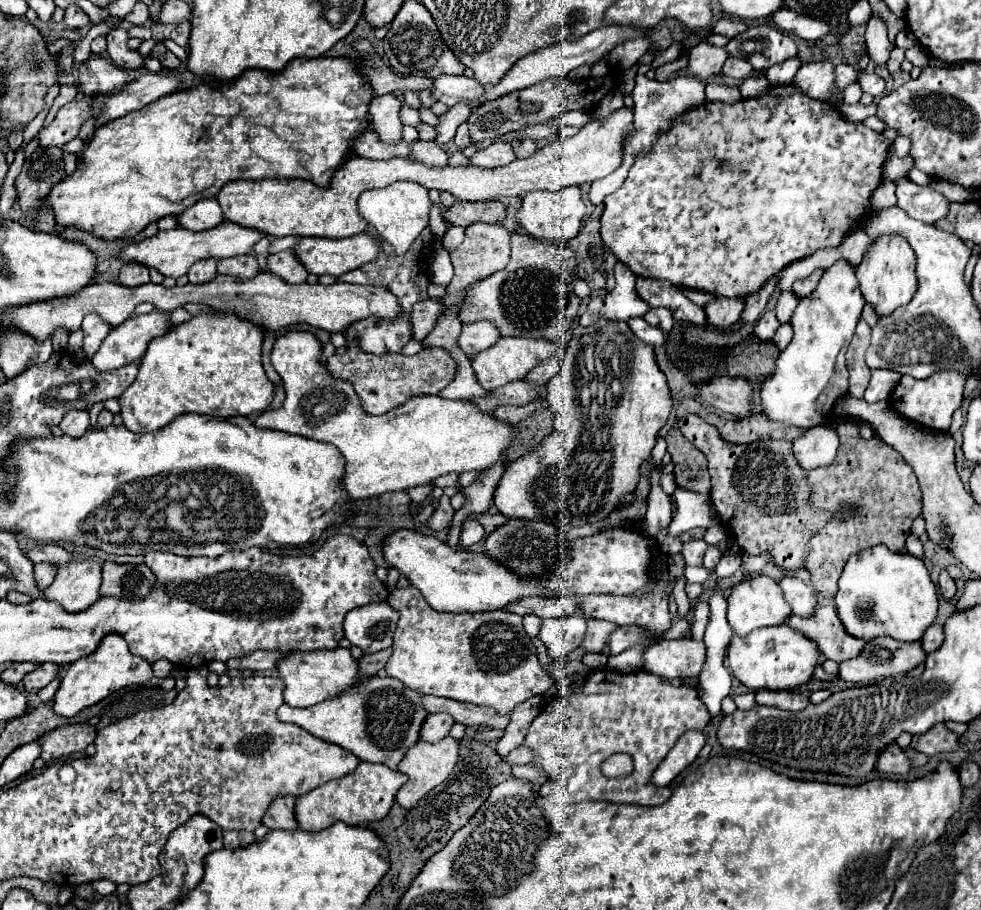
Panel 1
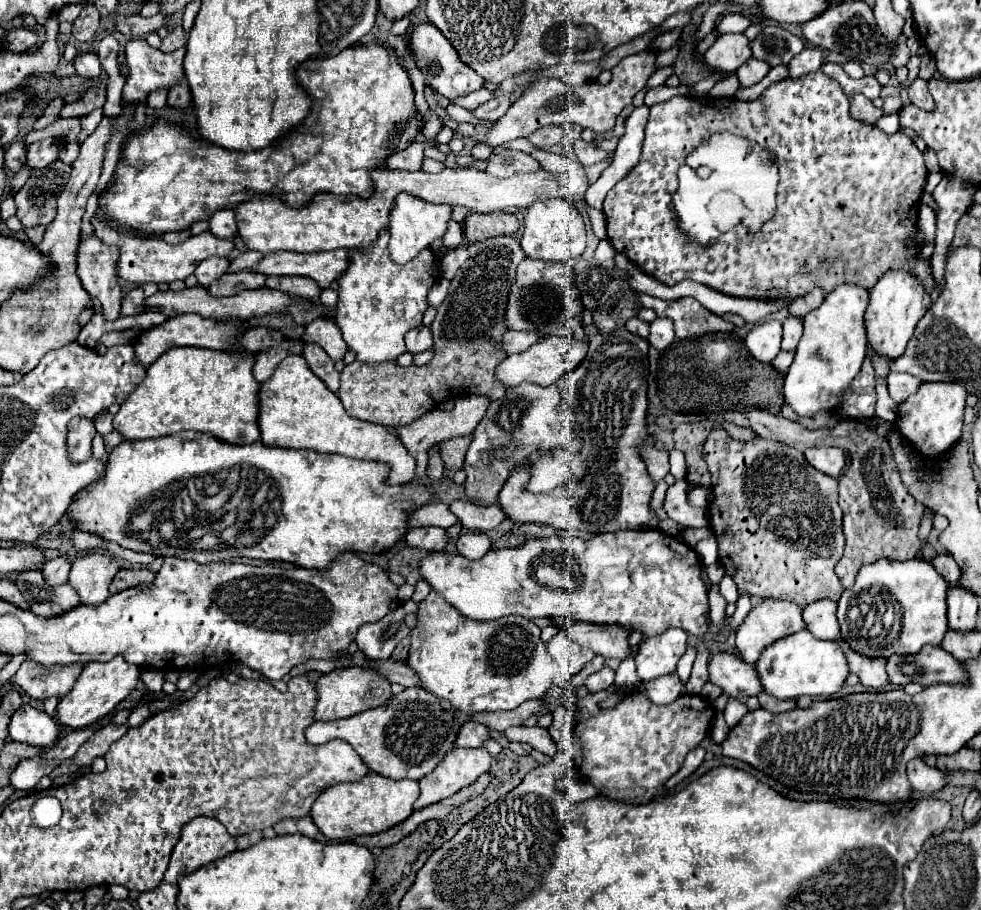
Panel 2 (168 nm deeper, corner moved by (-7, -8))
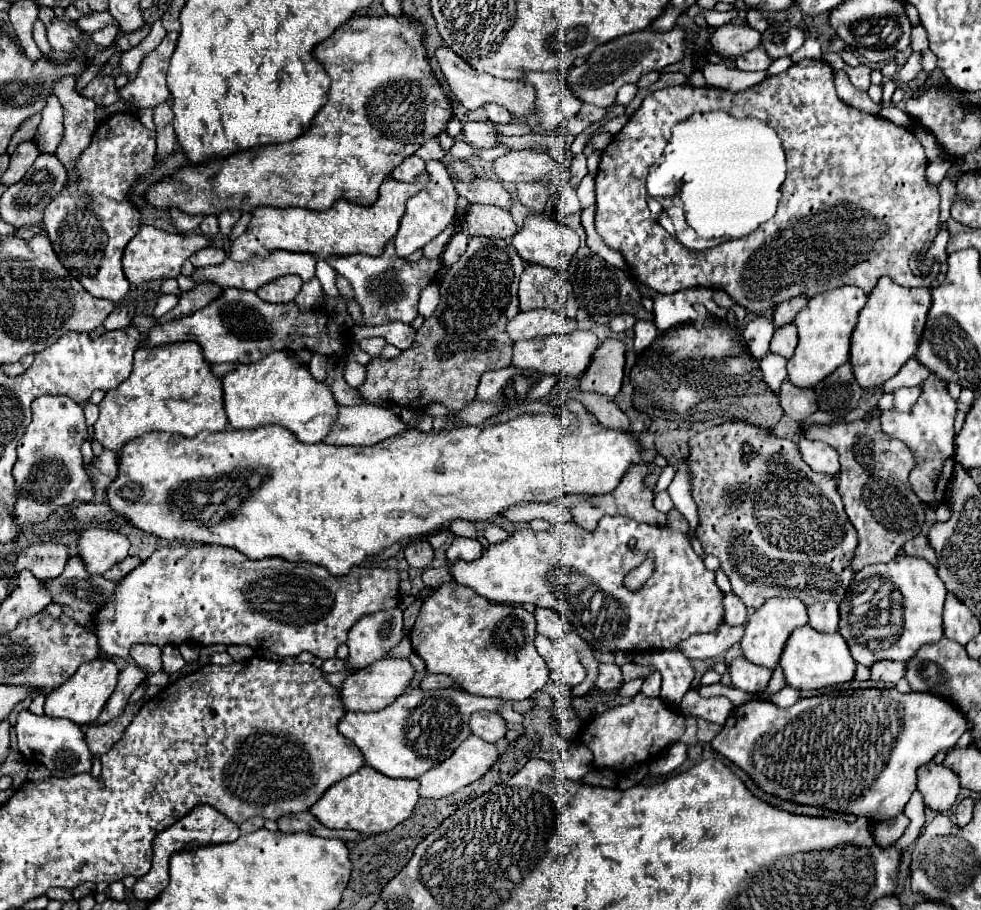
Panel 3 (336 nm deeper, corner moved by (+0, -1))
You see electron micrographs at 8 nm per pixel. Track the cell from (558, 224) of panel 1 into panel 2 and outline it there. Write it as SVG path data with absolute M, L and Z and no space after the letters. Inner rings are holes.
M566 198L538 200L524 212L524 232L520 246L528 258L538 260L576 260L586 248L586 228L580 210L574 208Z

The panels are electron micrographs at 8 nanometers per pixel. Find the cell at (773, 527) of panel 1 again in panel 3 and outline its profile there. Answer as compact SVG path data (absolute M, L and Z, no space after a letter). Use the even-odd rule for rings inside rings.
M727 421L689 439L687 465L691 473L691 495L699 513L697 539L705 553L719 557L721 569L733 585L733 593L749 609L761 607L769 597L797 597L807 607L817 601L843 601L855 577L849 563L855 553L857 533L843 509L837 481L831 475L815 473L803 461L793 441L779 439L743 421Z

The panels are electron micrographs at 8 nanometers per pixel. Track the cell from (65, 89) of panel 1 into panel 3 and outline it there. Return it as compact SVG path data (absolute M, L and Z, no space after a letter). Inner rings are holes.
M33 115L31 119L27 119L27 121L19 127L19 131L11 137L11 143L9 143L9 149L7 149L7 153L9 153L9 155L17 149L17 145L19 145L19 143L23 143L23 141L33 141L39 121L41 121L41 115Z

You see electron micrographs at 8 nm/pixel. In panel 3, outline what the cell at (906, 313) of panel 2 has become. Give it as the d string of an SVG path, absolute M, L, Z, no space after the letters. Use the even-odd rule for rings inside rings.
M881 277L877 287L871 291L867 305L859 315L859 323L851 337L849 363L853 377L861 389L875 389L887 383L899 369L917 353L919 337L923 337L923 325L931 307L931 289L917 287L905 289L895 285L889 277ZM867 353L875 359L879 369L867 369Z

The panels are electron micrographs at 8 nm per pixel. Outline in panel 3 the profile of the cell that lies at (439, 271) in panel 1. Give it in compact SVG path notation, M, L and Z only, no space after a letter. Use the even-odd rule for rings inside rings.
M431 283L427 289L423 289L421 293L421 299L419 299L419 315L429 319L435 311L439 303L439 285L437 283Z

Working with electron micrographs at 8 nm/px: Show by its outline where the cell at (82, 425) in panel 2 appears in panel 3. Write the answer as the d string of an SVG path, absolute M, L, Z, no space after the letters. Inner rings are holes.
M43 395L33 401L33 421L27 427L25 435L19 439L17 463L13 467L15 489L19 489L19 497L15 501L15 521L19 521L21 527L45 521L51 513L55 513L63 505L93 499L95 489L93 489L93 485L83 469L83 461L81 461L81 445L87 439L89 439L89 429L85 425L83 407L79 407L75 401L71 401L65 395ZM49 461L59 461L63 465L63 469L49 469Z

